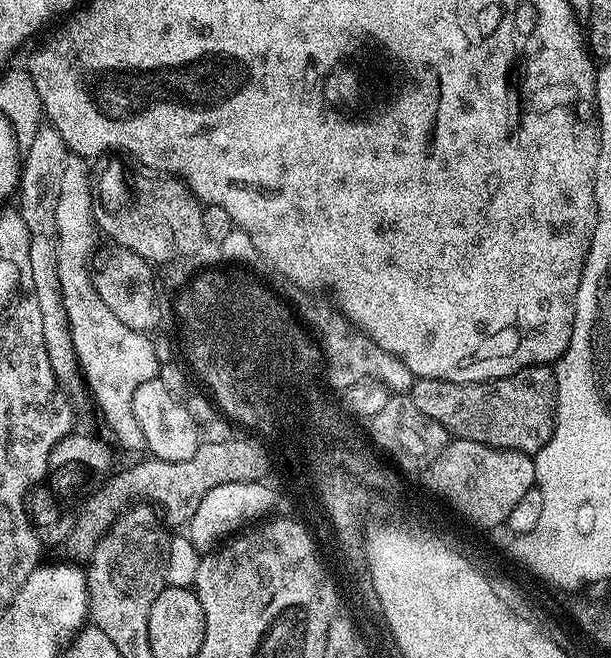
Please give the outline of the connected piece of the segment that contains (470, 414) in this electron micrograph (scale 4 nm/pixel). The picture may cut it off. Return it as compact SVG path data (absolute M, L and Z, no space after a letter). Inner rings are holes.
M535 364L518 370L500 380L485 380L482 384L463 384L445 380L417 379L413 383L411 398L414 406L422 410L425 418L434 418L438 426L448 431L449 437L470 442L482 442L492 448L535 454L550 442L556 425L556 374L547 364Z

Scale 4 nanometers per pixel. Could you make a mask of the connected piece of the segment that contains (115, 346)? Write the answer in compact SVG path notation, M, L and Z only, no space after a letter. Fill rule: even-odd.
M69 159L66 175L62 178L62 195L58 197L56 261L60 293L82 380L84 376L89 390L96 395L96 404L109 430L116 435L117 442L128 452L143 453L144 431L132 413L132 399L134 390L138 390L142 382L157 379L156 352L145 333L122 326L122 322L118 322L118 318L106 310L92 285L90 257L98 244L98 229L96 216L92 212L94 184L90 176L88 180L88 168L84 164L87 163L83 159Z

